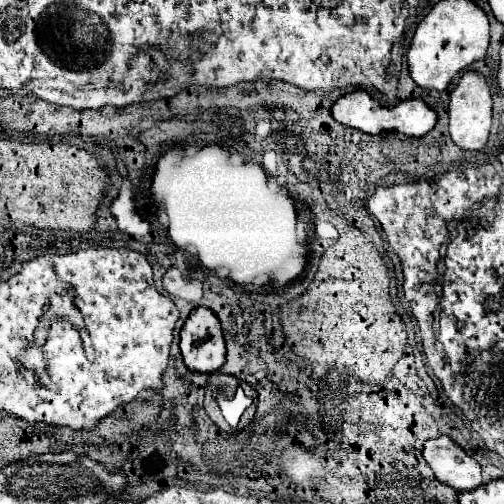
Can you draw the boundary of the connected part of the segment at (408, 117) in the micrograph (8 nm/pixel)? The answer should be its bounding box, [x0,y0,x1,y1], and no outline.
[332,90,438,138]

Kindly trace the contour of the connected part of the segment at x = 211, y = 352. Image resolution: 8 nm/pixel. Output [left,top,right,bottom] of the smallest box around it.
[180,308,226,374]

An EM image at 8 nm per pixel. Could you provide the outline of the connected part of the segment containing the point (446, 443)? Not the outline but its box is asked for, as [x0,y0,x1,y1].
[422,436,482,494]

